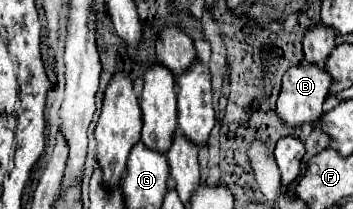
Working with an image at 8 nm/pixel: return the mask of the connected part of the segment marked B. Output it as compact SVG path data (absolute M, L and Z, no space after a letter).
M294 65L284 73L282 79L282 91L278 97L278 115L284 123L290 127L314 123L322 115L322 103L326 101L328 87L332 83L332 77L322 65Z

